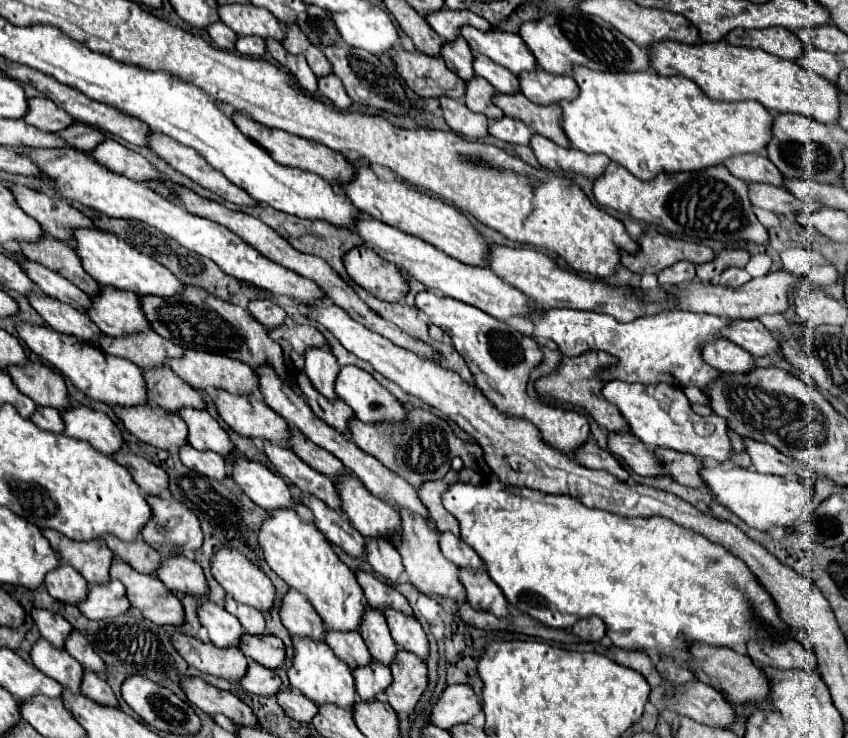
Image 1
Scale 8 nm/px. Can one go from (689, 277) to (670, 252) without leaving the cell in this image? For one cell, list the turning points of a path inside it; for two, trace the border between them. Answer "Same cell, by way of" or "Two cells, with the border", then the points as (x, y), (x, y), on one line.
Two cells, with the border (658, 275), (667, 267), (671, 267), (671, 265), (675, 265), (679, 261), (690, 261), (696, 266)

